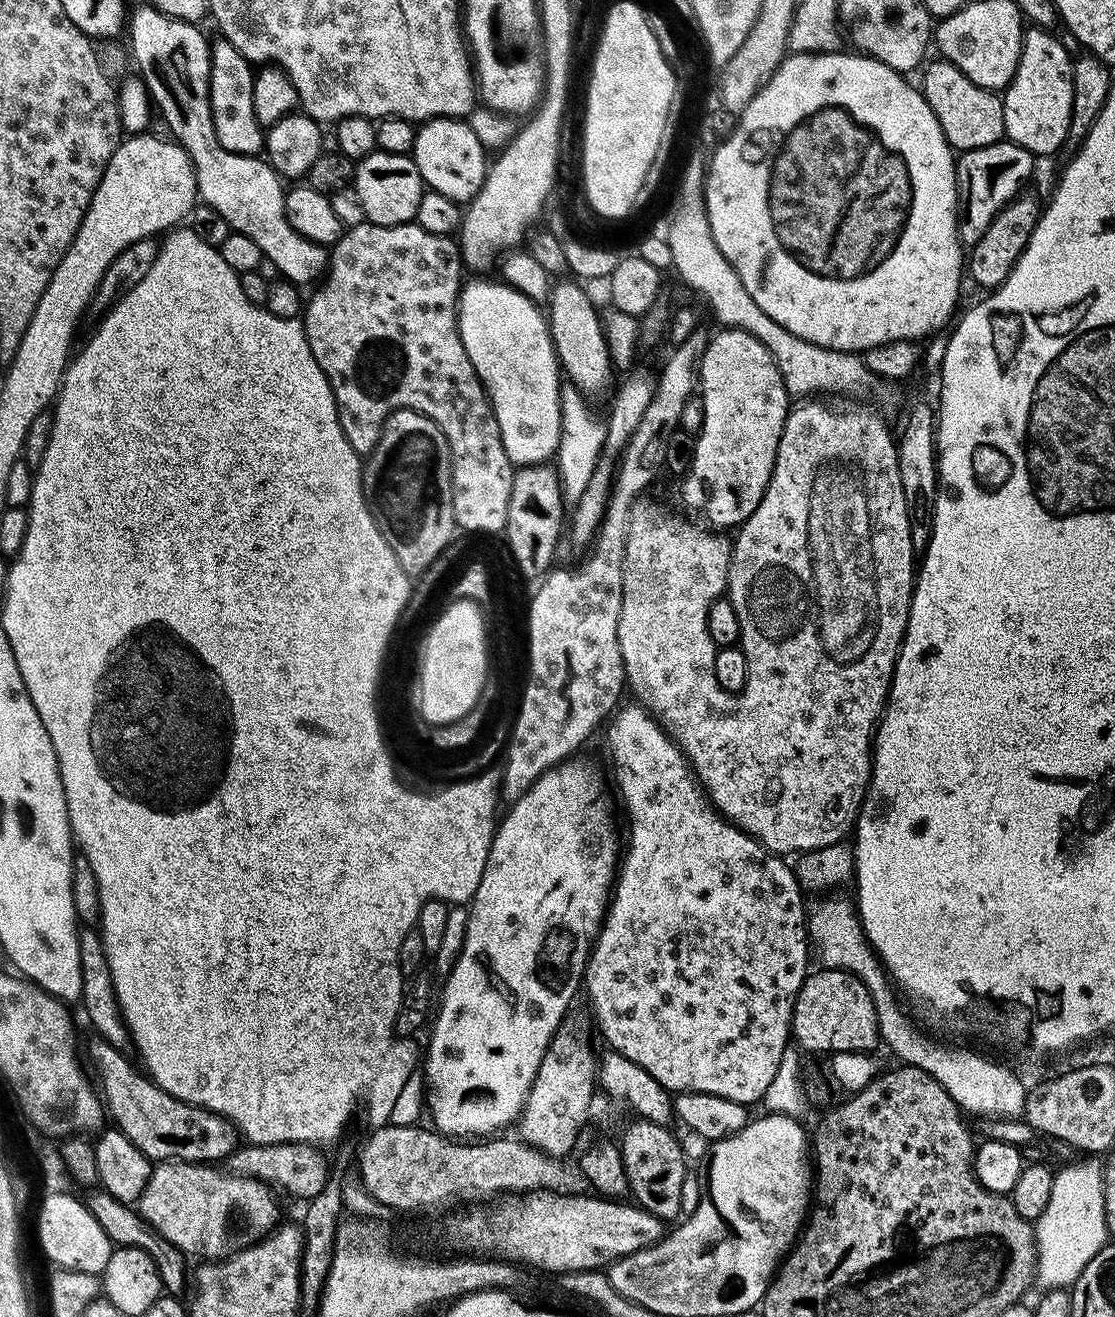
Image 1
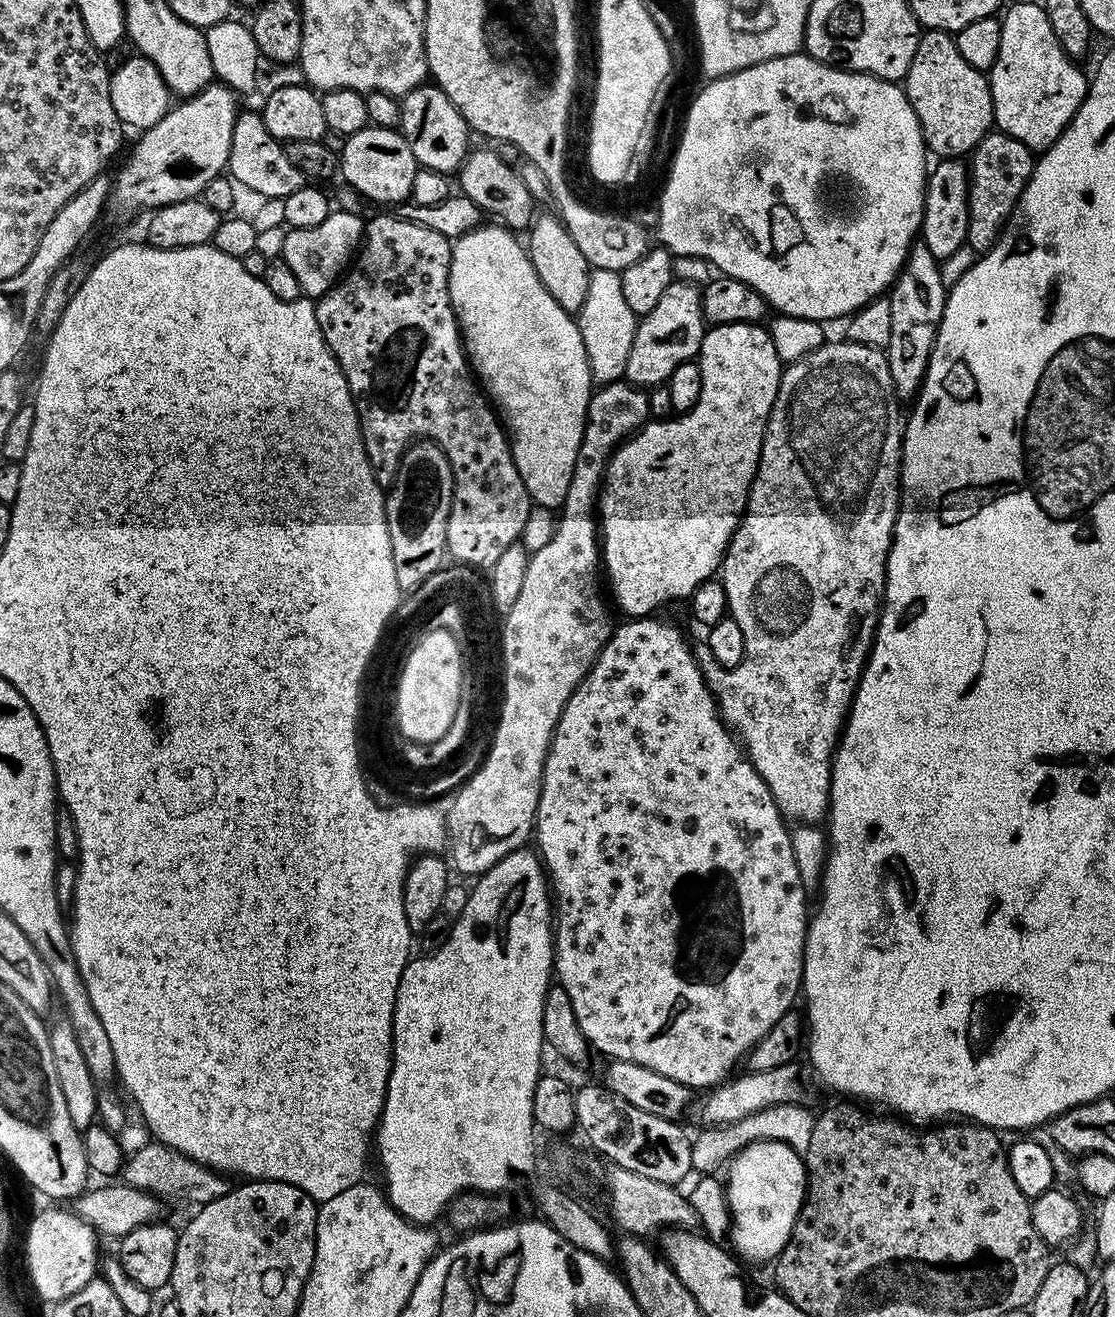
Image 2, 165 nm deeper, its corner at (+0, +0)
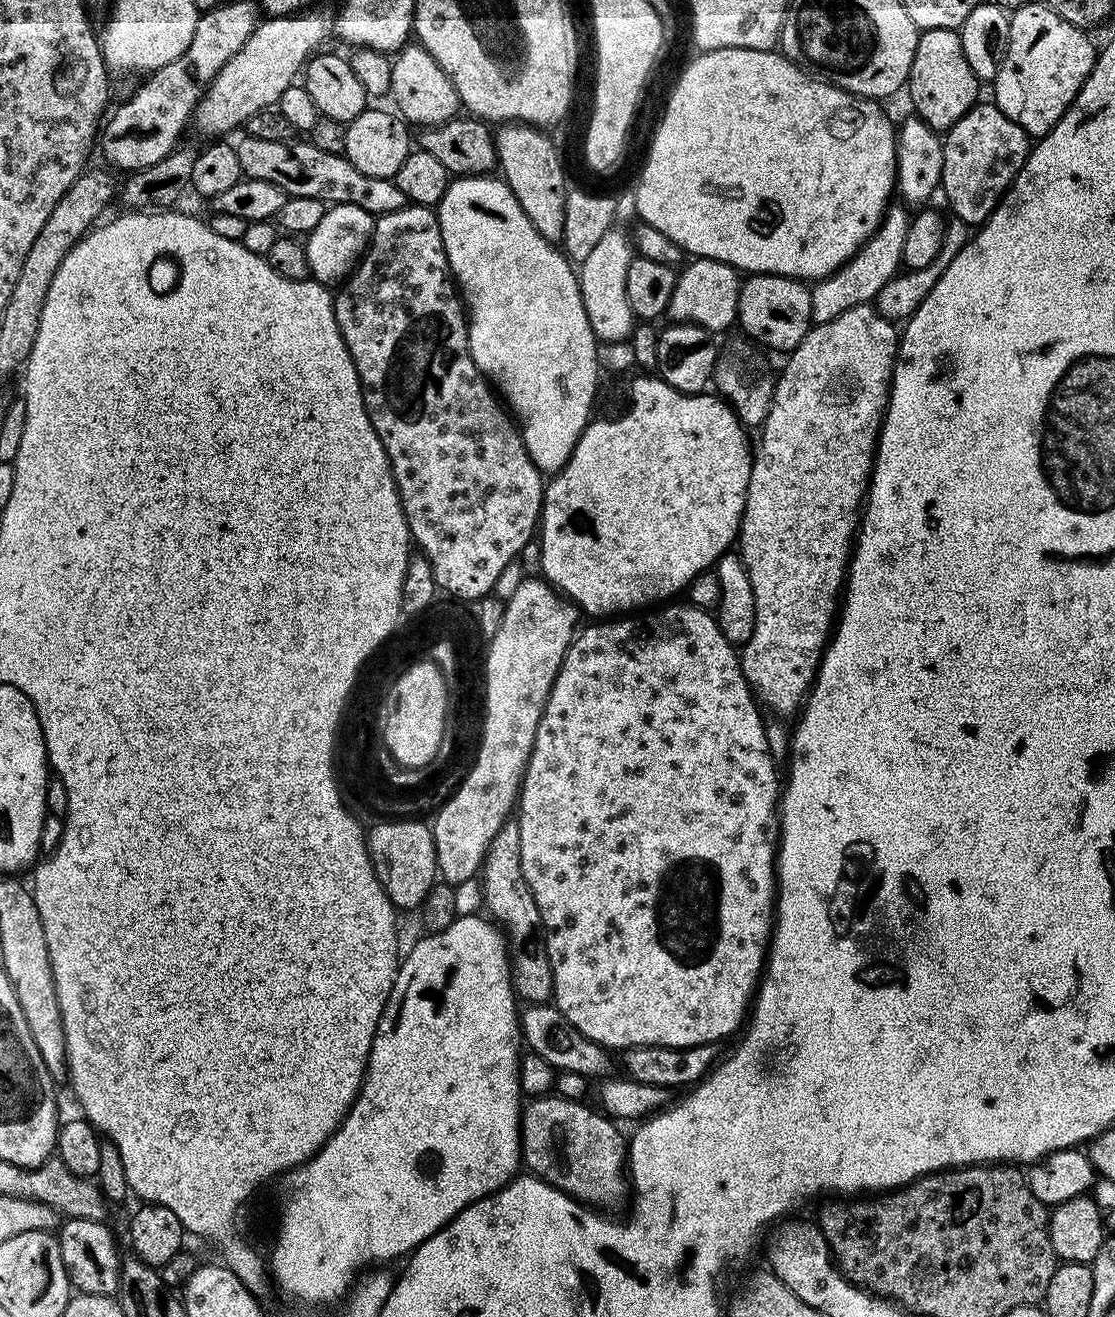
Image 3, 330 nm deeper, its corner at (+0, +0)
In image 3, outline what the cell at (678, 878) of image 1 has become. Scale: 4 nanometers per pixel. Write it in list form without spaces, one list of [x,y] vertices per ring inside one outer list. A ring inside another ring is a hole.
[[[668,602],[639,614],[628,614],[623,618],[604,618],[592,622],[589,628],[581,627],[577,631],[572,645],[566,650],[566,658],[562,658],[562,666],[554,678],[554,686],[550,690],[550,698],[544,707],[542,718],[538,722],[538,730],[534,738],[532,753],[528,766],[524,770],[524,779],[518,797],[518,823],[520,826],[520,865],[526,878],[526,886],[538,906],[538,914],[542,914],[544,941],[550,958],[550,966],[554,974],[554,1006],[573,1026],[595,1044],[609,1050],[623,1050],[634,1046],[670,1046],[671,1048],[693,1048],[703,1044],[724,1042],[727,1036],[735,1037],[741,1031],[746,1017],[750,1012],[750,1001],[755,997],[757,987],[766,968],[766,949],[770,943],[770,933],[774,923],[774,901],[776,899],[776,850],[778,847],[778,829],[780,813],[778,805],[782,795],[782,780],[778,769],[771,760],[770,749],[766,744],[764,719],[754,693],[748,686],[748,679],[740,668],[740,656],[737,649],[722,634],[716,624],[716,617],[711,611],[695,608],[687,602]]]

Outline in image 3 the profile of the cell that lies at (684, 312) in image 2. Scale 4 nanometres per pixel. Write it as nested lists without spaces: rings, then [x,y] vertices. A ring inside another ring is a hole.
[[[692,258],[689,261],[688,265],[685,263],[679,269],[674,294],[670,294],[667,319],[672,322],[697,324],[707,332],[721,334],[720,332],[736,324],[738,294],[742,283],[741,273],[731,264],[723,264],[717,260]]]

